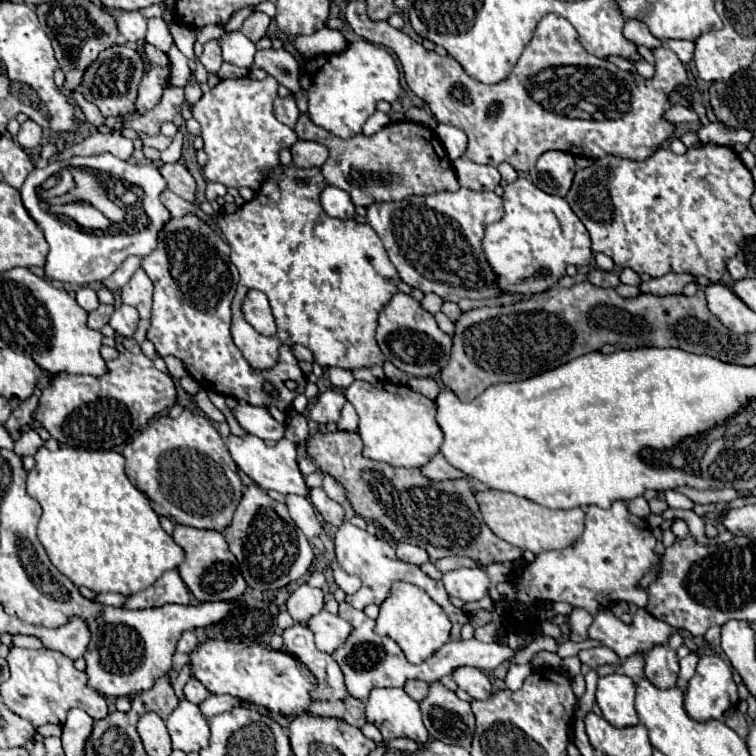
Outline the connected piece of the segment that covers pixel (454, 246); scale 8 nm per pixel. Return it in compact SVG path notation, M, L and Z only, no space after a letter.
M472 189L414 195L390 203L376 201L366 207L366 223L382 239L400 279L422 293L436 293L454 303L464 297L486 301L500 295L496 291L496 275L492 275L480 251L484 225L494 223L500 215L504 215L504 207L496 193Z

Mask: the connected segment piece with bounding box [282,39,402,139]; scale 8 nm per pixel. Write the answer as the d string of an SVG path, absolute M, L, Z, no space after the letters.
M286 39L282 49L292 53L302 63L300 85L308 91L310 121L336 137L348 139L358 135L366 119L376 111L378 101L388 99L388 103L392 103L402 95L396 61L384 47L370 41L358 39L354 43L348 43L348 47L340 53L316 55L312 59L300 57L292 39Z

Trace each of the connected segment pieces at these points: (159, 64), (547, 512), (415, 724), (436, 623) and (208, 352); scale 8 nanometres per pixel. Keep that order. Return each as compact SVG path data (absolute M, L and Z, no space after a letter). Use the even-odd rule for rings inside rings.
M146 45L144 55L150 61L150 71L146 71L146 75L144 75L142 83L140 83L140 95L138 95L138 101L136 101L138 115L152 109L160 101L164 85L166 85L166 81L170 77L166 53L156 49L154 45Z
M492 489L476 493L476 501L480 505L480 511L482 511L486 525L500 539L504 539L504 541L508 541L520 549L528 549L534 555L544 553L544 551L552 551L552 549L566 549L566 547L574 545L584 531L586 513L582 507L574 507L574 509L566 509L566 511L554 511L554 509L542 507L534 501L528 501L524 497L518 497L514 493L492 491Z
M372 689L366 701L366 719L368 723L376 725L382 731L384 739L408 737L408 739L414 739L416 743L428 741L428 731L422 723L420 705L404 689Z
M396 583L396 587L392 589L392 595L380 605L380 615L376 619L376 631L380 635L392 637L400 645L400 649L404 651L404 655L410 663L422 663L428 657L432 657L450 639L450 627L452 627L450 619L442 611L442 607L436 605L424 591L420 591L420 587L412 587L410 583Z
M188 213L182 219L170 219L162 231L158 233L158 247L148 253L142 259L142 269L146 271L146 275L152 279L154 283L154 307L152 307L152 323L148 329L148 339L156 345L156 351L160 357L166 355L174 355L178 357L186 371L206 389L206 391L214 391L220 395L228 395L234 397L238 401L246 401L250 405L276 405L278 409L286 411L292 405L292 399L298 393L304 393L304 385L306 385L306 377L298 367L298 359L292 355L292 347L290 345L282 345L278 349L278 363L268 369L268 371L256 371L252 369L252 365L244 359L242 351L234 345L232 335L230 335L230 325L232 325L232 313L230 313L230 305L236 293L236 279L238 279L238 271L236 267L230 263L230 247L228 243L198 215ZM292 377L296 381L296 389L288 389L286 387L286 379ZM270 381L276 385L276 389L280 391L278 399L270 399L262 385Z

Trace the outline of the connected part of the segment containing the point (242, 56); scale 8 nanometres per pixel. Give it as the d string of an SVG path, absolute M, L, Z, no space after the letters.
M232 31L232 33L224 33L220 37L220 51L222 51L222 59L226 63L232 63L236 67L250 67L256 47L240 31Z

